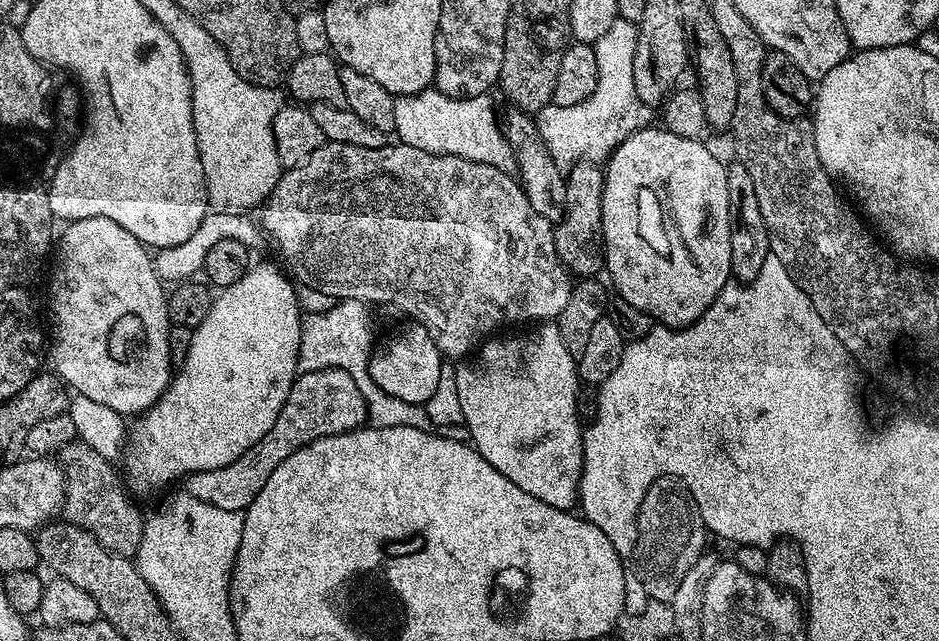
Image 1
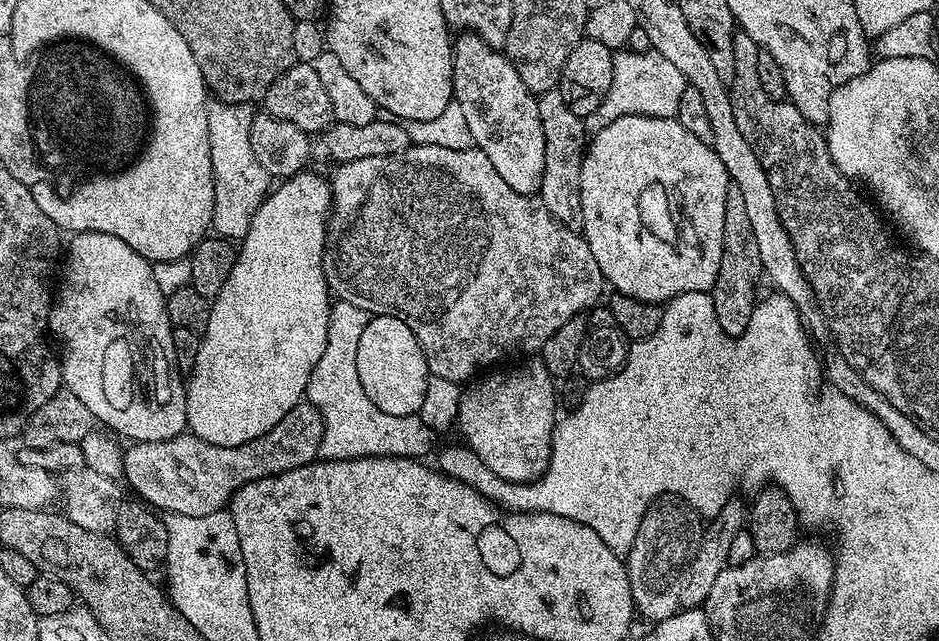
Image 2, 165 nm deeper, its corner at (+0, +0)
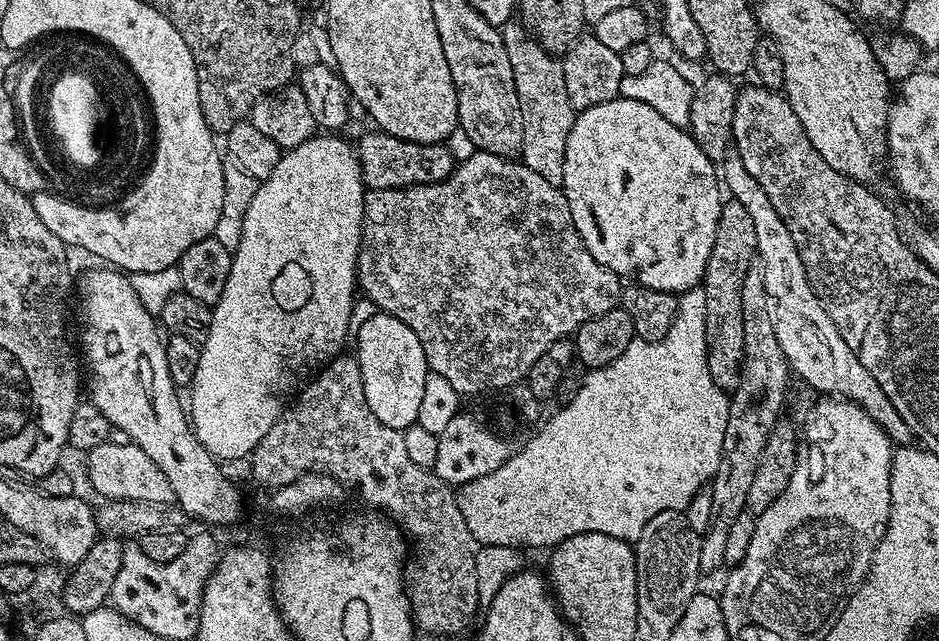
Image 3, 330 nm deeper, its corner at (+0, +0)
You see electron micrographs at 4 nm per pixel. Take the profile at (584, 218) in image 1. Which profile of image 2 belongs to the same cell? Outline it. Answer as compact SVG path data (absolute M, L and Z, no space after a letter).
M558 90L539 93L537 106L545 139L545 170L541 174L538 199L559 224L572 226L579 221L582 210L580 179L586 147L586 124L582 117L574 114L574 110L570 110L570 106L566 106L566 102L562 102L562 94Z

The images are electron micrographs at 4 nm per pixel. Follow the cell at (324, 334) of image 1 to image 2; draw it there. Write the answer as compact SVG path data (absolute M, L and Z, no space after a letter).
M345 300L333 303L327 326L326 348L311 371L305 397L315 405L324 420L319 457L326 460L353 460L358 457L392 456L423 459L432 444L434 433L419 413L414 415L388 414L375 406L362 389L358 378L358 345L371 320L371 313Z

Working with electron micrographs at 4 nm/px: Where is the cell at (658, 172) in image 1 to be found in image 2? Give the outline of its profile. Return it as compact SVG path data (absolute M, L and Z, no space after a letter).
M623 116L606 127L599 129L596 136L587 141L582 162L582 210L579 223L584 224L582 235L590 246L590 254L594 254L594 262L602 270L605 281L612 284L621 296L638 298L642 302L663 305L673 300L678 294L691 292L711 293L714 282L718 278L718 266L722 266L722 222L726 222L726 190L730 183L726 174L726 166L722 166L722 158L713 150L711 144L698 142L686 126L682 126L675 118L654 118L653 116Z

